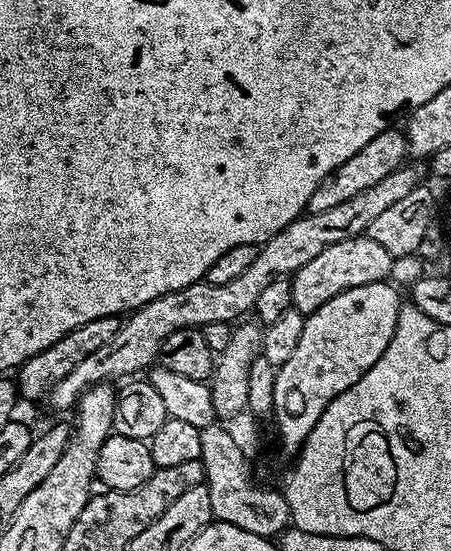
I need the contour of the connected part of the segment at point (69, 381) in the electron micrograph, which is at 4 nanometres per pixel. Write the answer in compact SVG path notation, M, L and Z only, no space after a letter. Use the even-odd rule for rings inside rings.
M421 163L403 164L401 168L392 170L388 178L376 182L376 186L355 194L349 202L344 202L332 210L320 210L320 214L306 212L297 216L295 220L288 222L288 226L284 226L284 230L280 230L259 247L252 266L248 266L244 274L232 278L232 282L189 284L148 302L142 308L135 308L125 317L112 342L88 354L84 362L77 364L61 382L56 382L56 386L52 386L48 403L58 412L69 413L77 405L82 393L87 392L92 386L117 381L117 376L130 378L135 374L145 373L159 359L162 343L164 338L168 338L168 334L176 334L176 330L185 328L202 329L212 322L230 324L241 321L245 317L242 316L245 312L253 313L256 298L260 298L260 293L271 282L293 277L294 273L300 270L300 266L308 266L308 262L312 262L316 254L328 250L328 246L336 246L336 242L344 242L344 238L356 238L365 234L368 226L372 226L372 221L383 210L390 209L394 203L400 202L400 198L412 194L412 190L423 183L422 168L418 164Z

